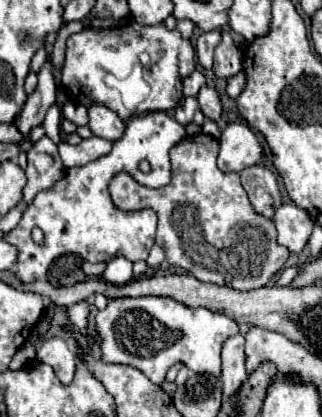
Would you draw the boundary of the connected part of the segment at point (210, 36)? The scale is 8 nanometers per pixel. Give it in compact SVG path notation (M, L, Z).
M219 30L203 32L203 34L197 38L195 52L197 52L199 64L201 64L205 70L211 70L211 68L213 68L213 50L215 50L215 46L217 46L219 40L221 40Z

